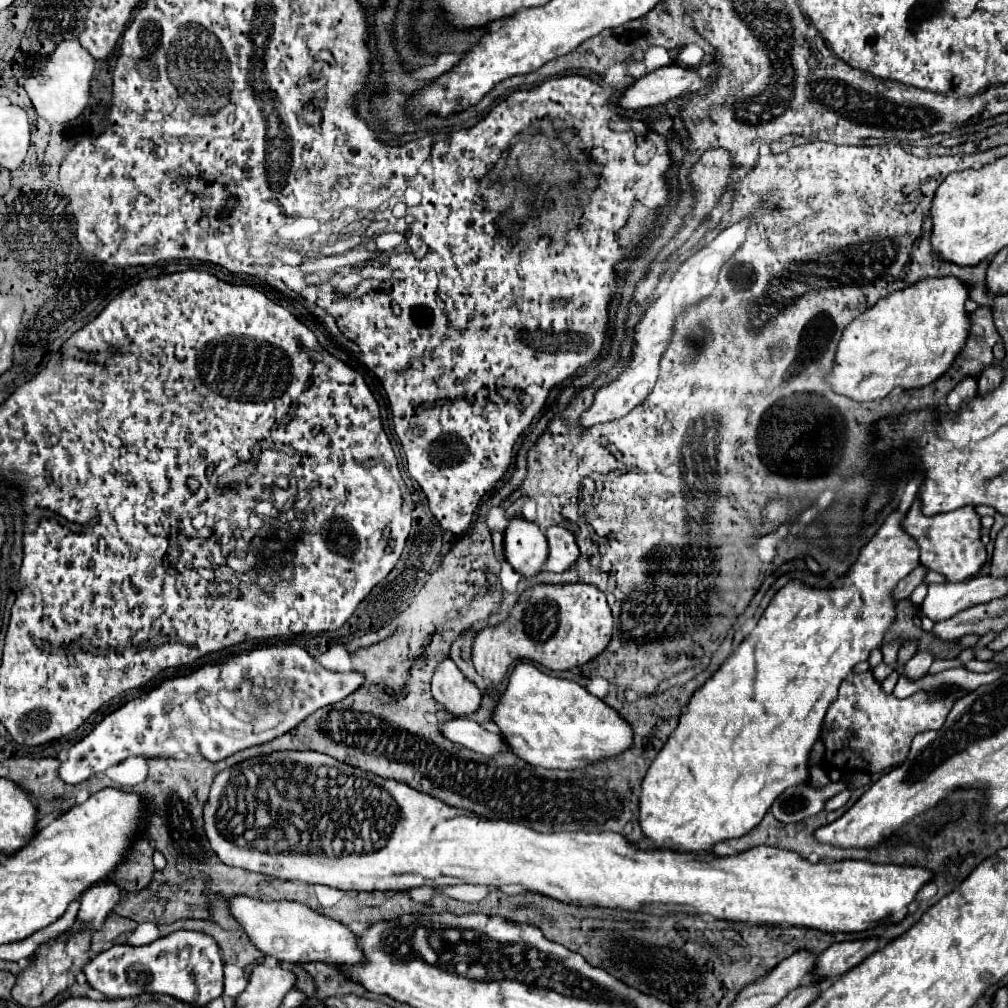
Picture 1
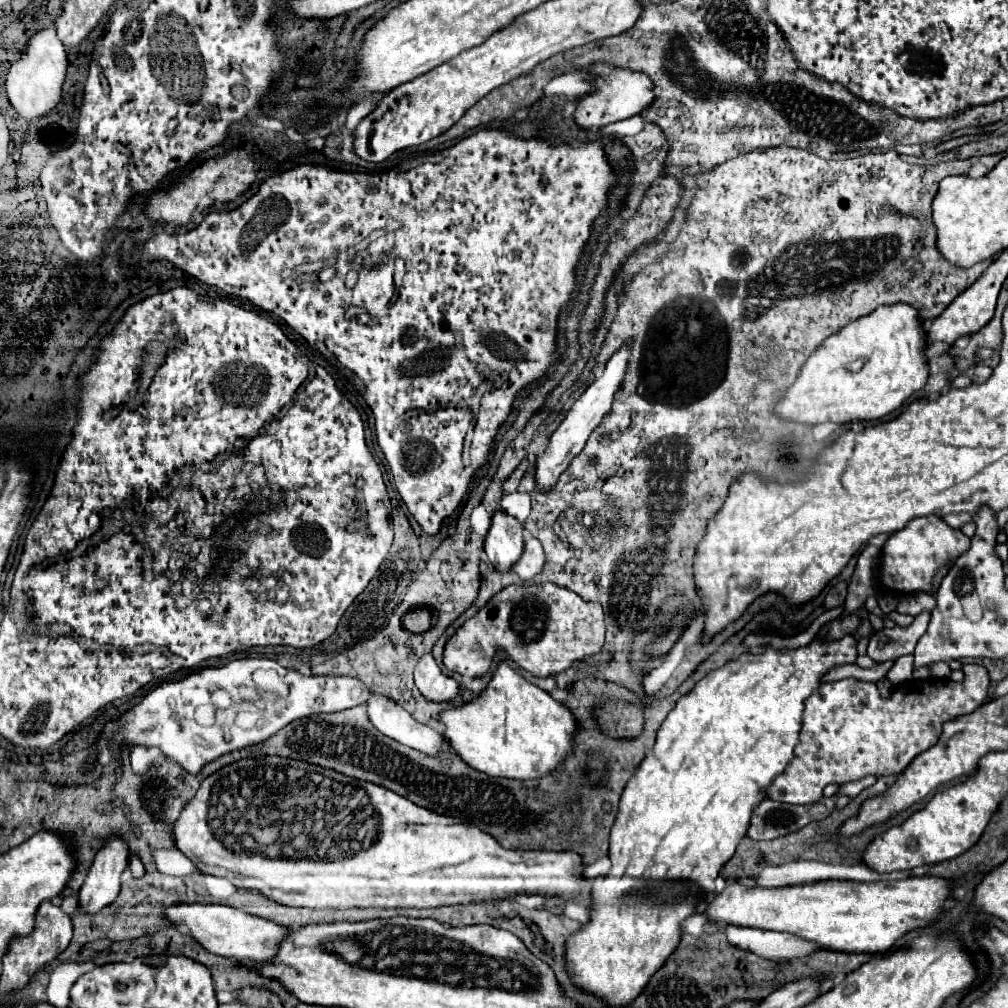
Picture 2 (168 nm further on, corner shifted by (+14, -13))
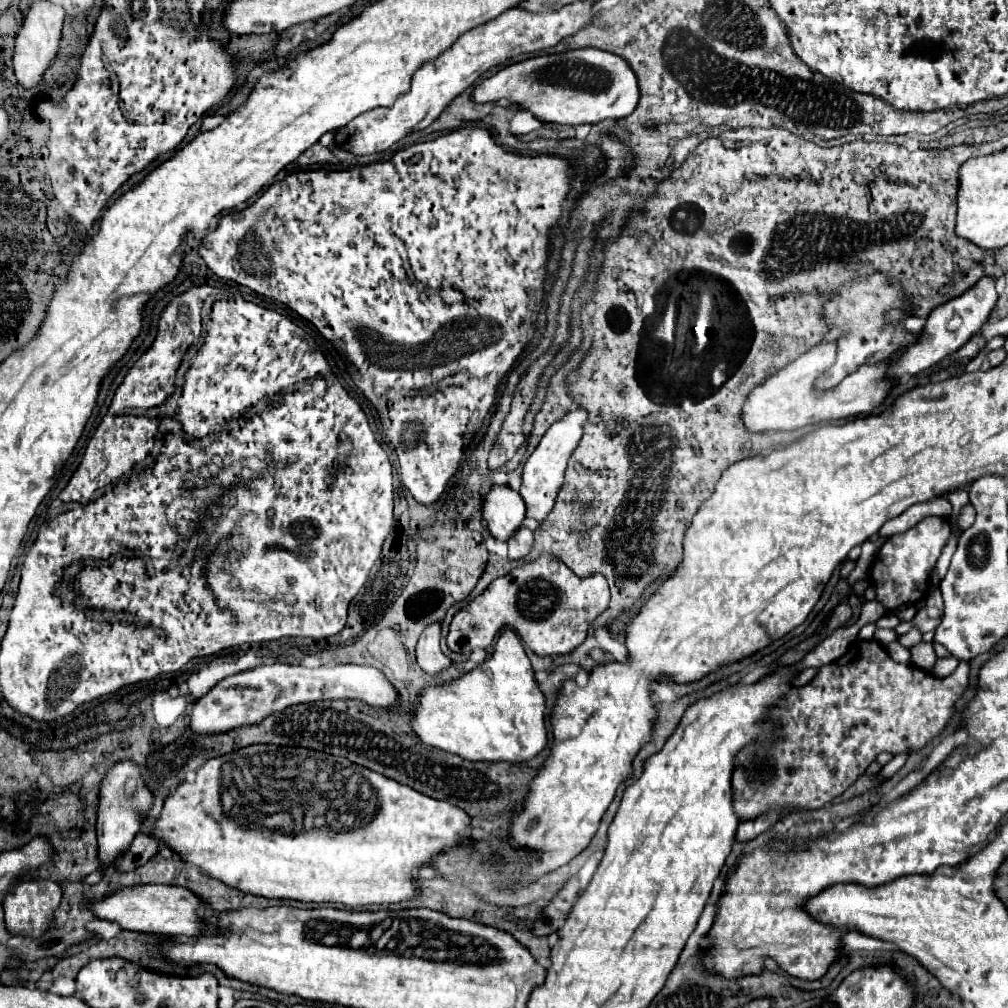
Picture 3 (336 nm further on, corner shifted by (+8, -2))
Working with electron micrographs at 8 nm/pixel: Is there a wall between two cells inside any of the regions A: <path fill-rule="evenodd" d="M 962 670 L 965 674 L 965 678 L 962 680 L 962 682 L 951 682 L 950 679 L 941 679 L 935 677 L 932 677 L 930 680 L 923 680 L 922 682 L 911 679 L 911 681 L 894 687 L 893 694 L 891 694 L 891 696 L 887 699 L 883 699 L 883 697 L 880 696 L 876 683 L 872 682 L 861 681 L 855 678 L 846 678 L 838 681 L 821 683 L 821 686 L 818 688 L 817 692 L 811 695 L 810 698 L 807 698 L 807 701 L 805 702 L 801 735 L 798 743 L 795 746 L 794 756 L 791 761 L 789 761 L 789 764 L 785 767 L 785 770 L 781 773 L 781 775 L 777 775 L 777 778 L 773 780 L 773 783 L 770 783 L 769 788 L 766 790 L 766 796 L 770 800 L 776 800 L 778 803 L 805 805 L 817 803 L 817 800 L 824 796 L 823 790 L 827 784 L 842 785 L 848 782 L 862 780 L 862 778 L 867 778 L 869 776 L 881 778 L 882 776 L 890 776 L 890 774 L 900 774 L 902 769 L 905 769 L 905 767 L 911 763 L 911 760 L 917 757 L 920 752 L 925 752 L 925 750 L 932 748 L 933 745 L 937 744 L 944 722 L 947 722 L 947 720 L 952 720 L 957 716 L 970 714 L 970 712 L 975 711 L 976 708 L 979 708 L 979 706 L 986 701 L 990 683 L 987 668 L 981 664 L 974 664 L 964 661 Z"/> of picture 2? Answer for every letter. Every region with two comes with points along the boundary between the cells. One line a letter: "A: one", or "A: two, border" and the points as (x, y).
A: one

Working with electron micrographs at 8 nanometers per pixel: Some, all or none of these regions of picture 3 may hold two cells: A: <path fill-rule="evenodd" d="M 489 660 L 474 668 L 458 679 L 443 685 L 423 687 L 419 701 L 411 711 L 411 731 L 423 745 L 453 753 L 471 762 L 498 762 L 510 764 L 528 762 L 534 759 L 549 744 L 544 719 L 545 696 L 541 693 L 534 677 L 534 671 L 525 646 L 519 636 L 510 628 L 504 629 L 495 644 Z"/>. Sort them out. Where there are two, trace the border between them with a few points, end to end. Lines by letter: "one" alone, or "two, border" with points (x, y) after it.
A: one

